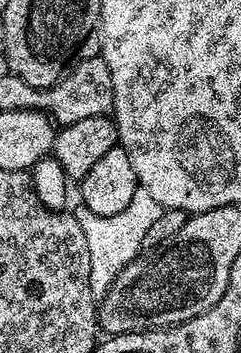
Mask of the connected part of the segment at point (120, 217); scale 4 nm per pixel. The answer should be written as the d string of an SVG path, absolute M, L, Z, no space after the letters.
M138 186L131 202L119 214L100 216L93 214L83 206L76 209L75 215L79 226L83 226L83 238L87 238L87 250L91 253L91 290L94 297L107 294L111 282L119 278L119 270L140 256L143 251L143 238L147 238L147 230L157 221L163 211L159 202L147 189Z

